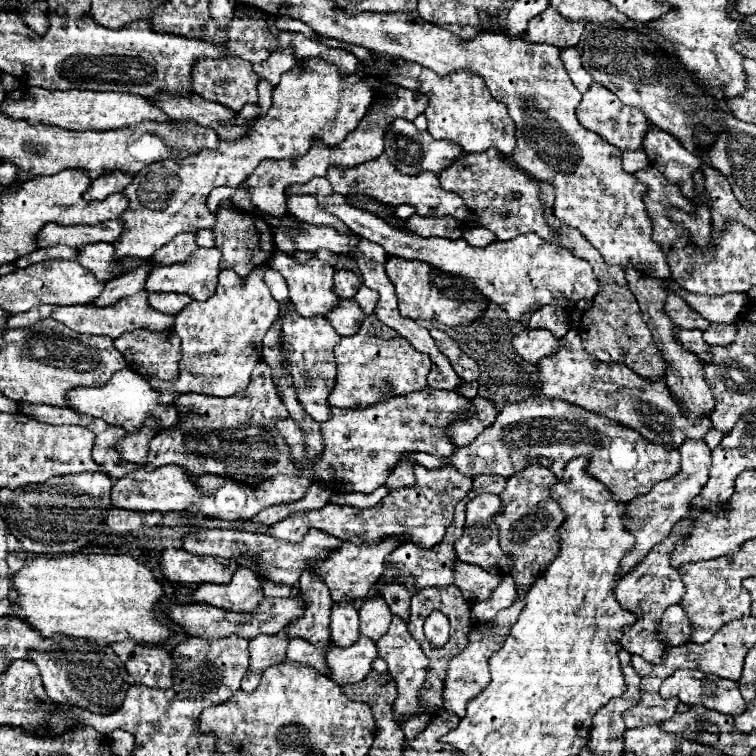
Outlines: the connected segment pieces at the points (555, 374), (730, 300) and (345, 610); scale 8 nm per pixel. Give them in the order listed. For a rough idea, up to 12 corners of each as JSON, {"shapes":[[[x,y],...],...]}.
{"shapes":[[[576,328],[540,360],[560,398],[678,448],[702,440],[664,378],[586,354]],[[682,290],[680,296],[706,320],[736,322],[748,304],[746,294],[698,296]],[[354,602],[334,604],[330,632],[340,648],[352,646],[358,634]]]}

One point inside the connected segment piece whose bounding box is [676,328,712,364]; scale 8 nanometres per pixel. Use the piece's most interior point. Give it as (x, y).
(692, 339)

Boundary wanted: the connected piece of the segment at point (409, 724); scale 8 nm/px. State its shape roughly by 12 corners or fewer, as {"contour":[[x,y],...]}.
{"contour":[[430,716],[404,720],[404,748],[428,726]]}

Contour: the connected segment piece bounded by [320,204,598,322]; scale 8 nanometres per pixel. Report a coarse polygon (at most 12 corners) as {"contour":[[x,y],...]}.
{"contour":[[320,206],[390,256],[470,280],[514,322],[592,300],[584,258],[536,234],[484,248]]}

